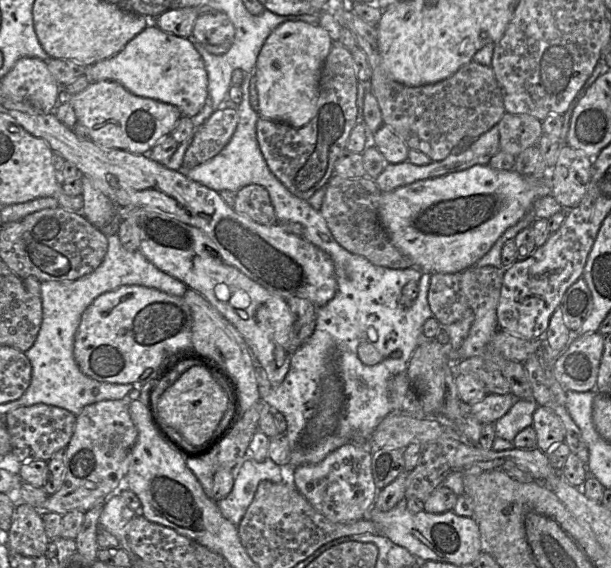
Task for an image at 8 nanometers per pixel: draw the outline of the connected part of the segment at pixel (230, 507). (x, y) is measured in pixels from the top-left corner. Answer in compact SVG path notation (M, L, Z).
M245 457L242 462L239 462L231 469L234 479L234 486L231 492L223 499L217 502L221 514L238 527L240 521L249 508L258 485L263 480L269 480L273 483L293 482L293 471L289 471L284 466L279 466L270 457L267 457L262 462L257 462L252 457Z

